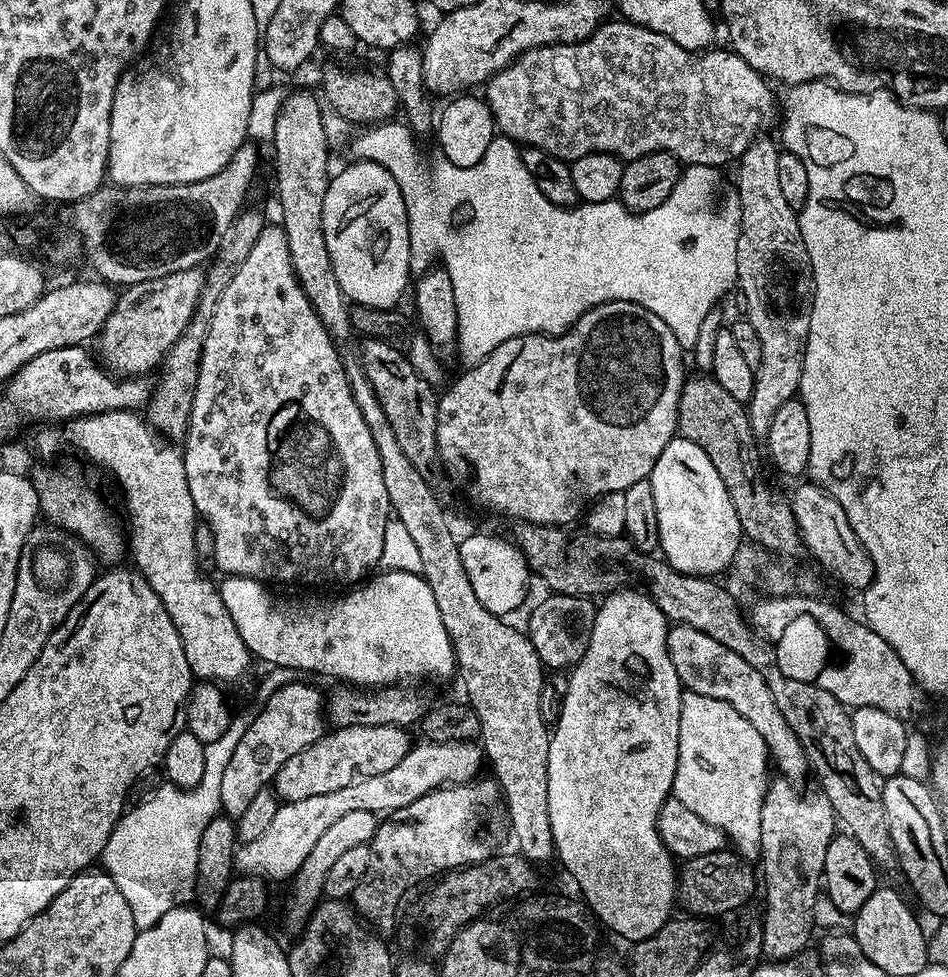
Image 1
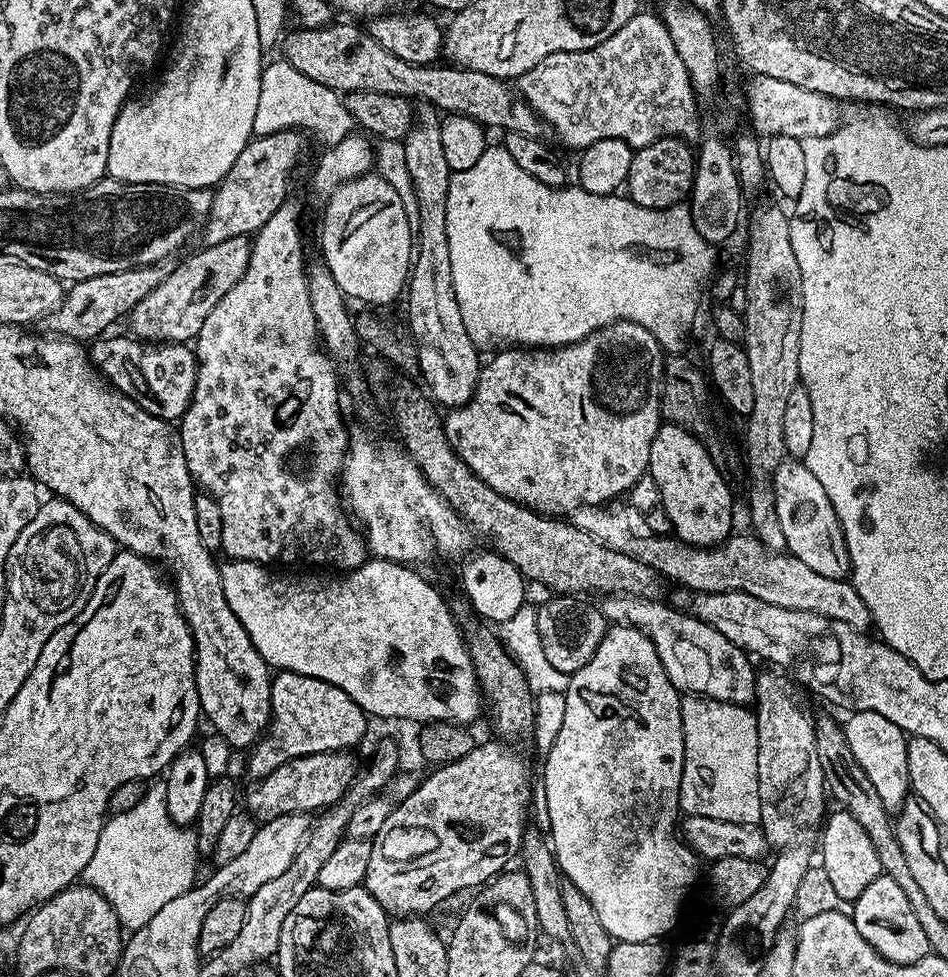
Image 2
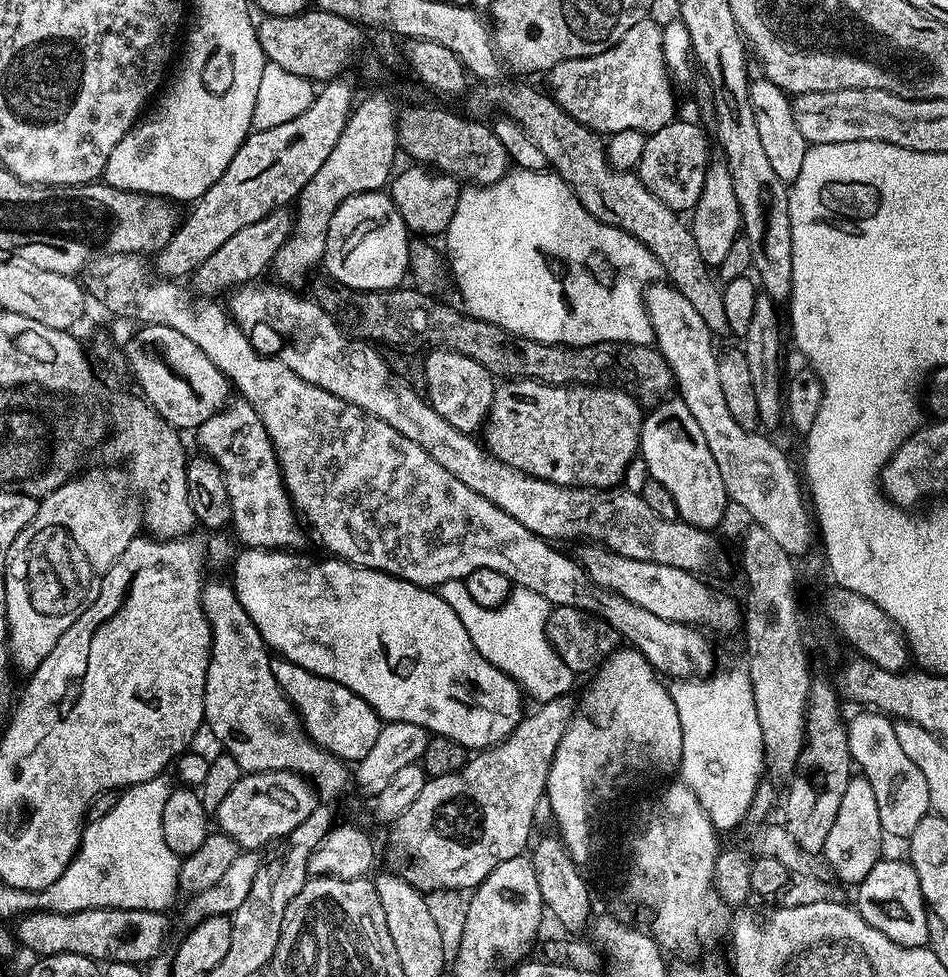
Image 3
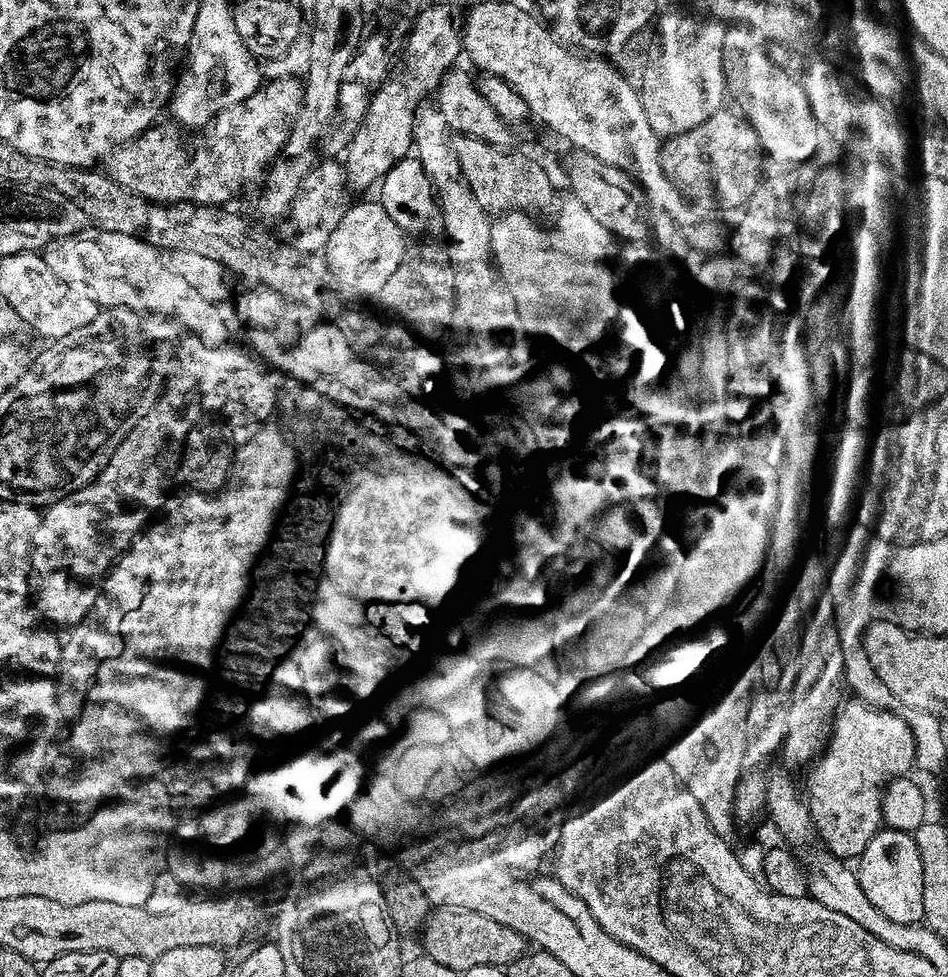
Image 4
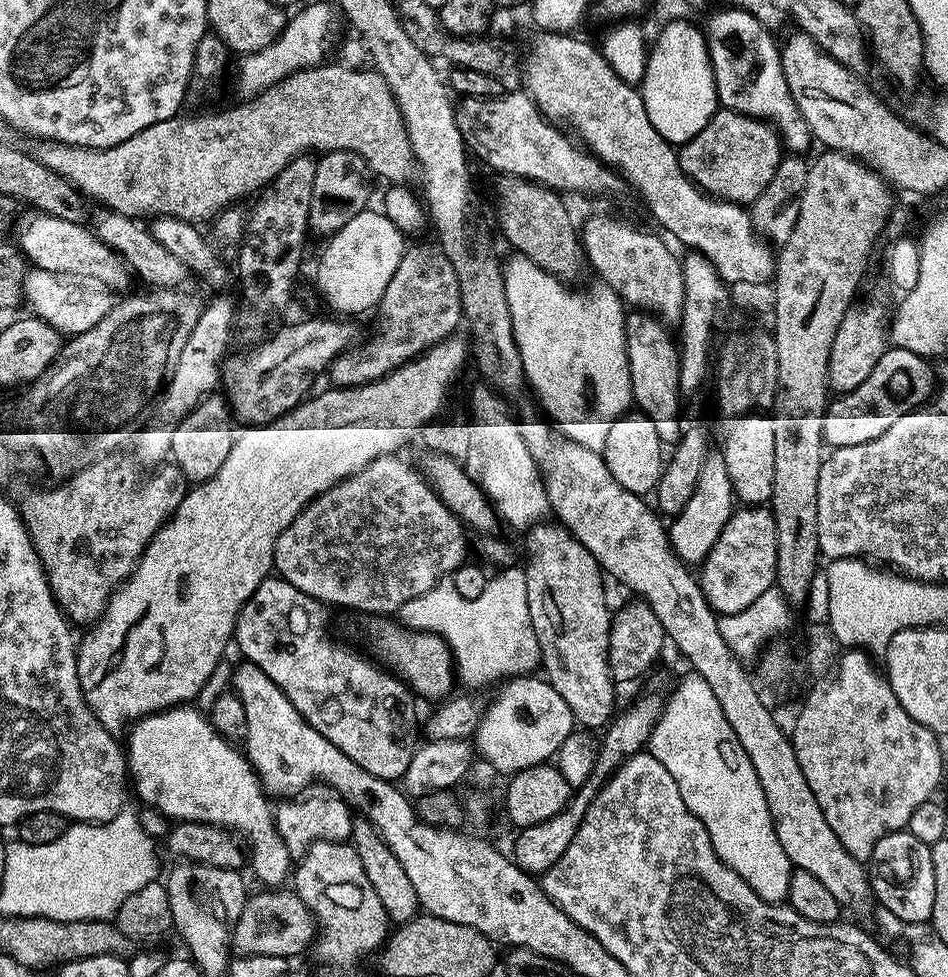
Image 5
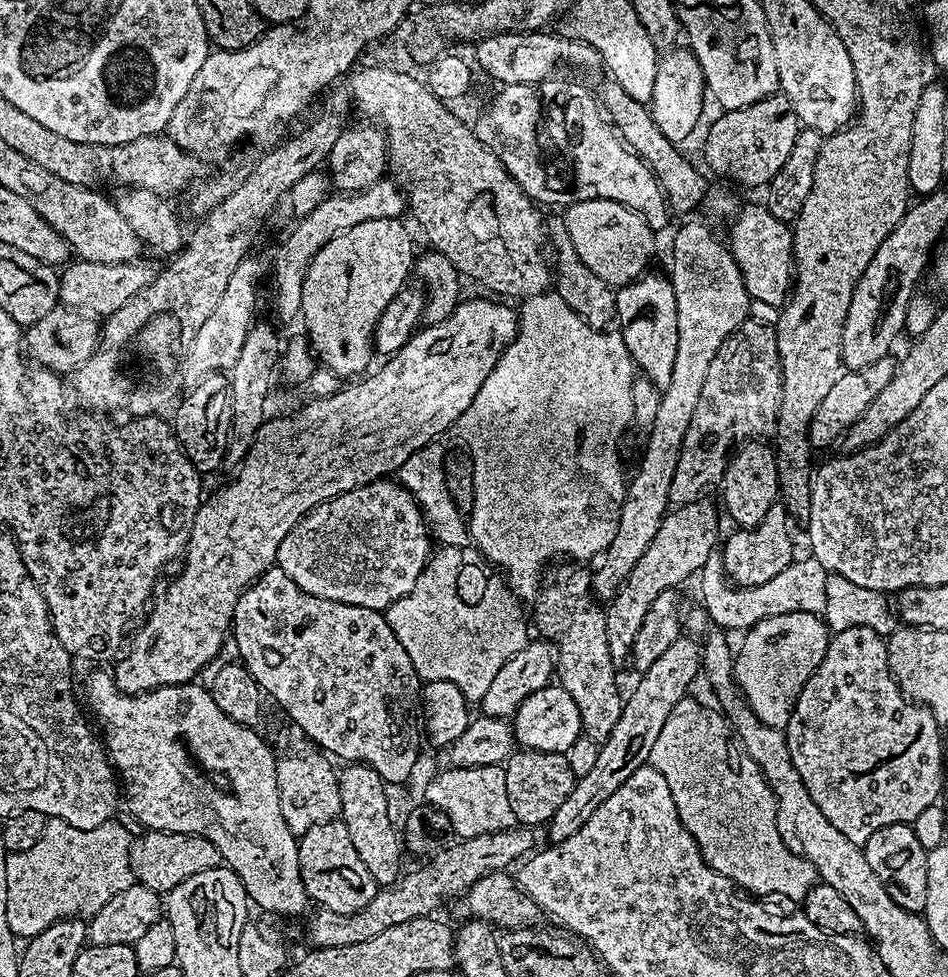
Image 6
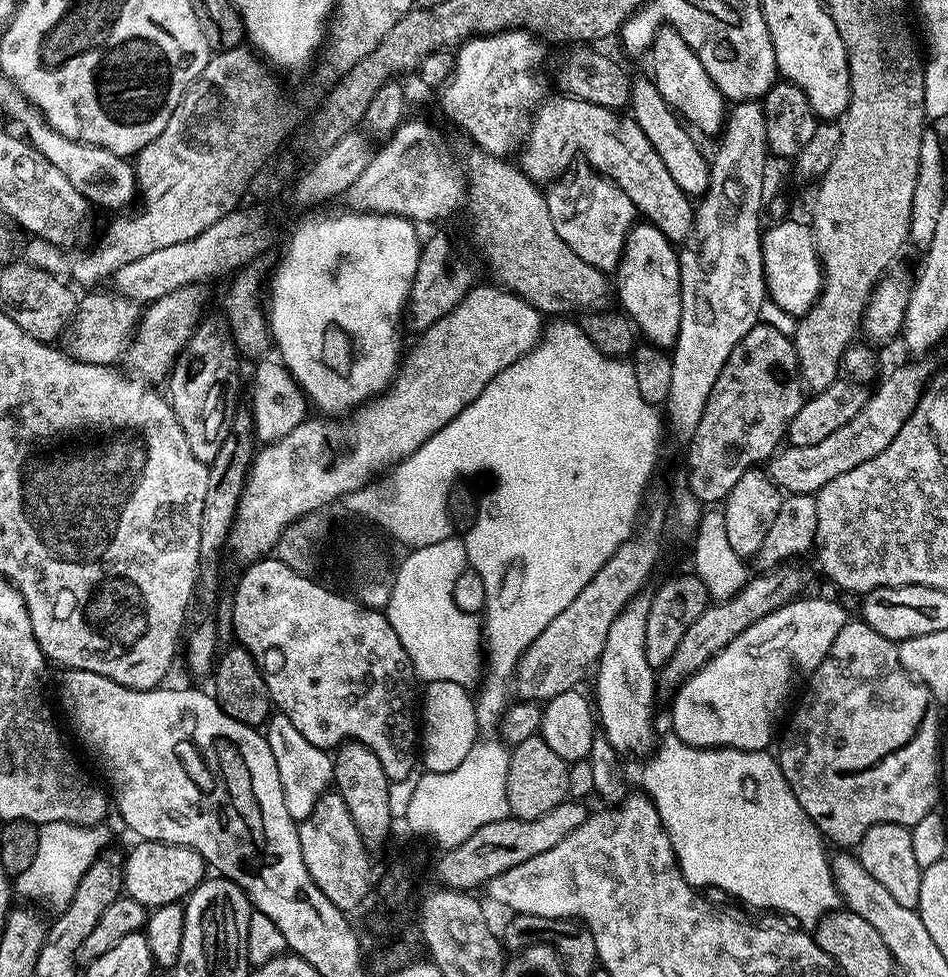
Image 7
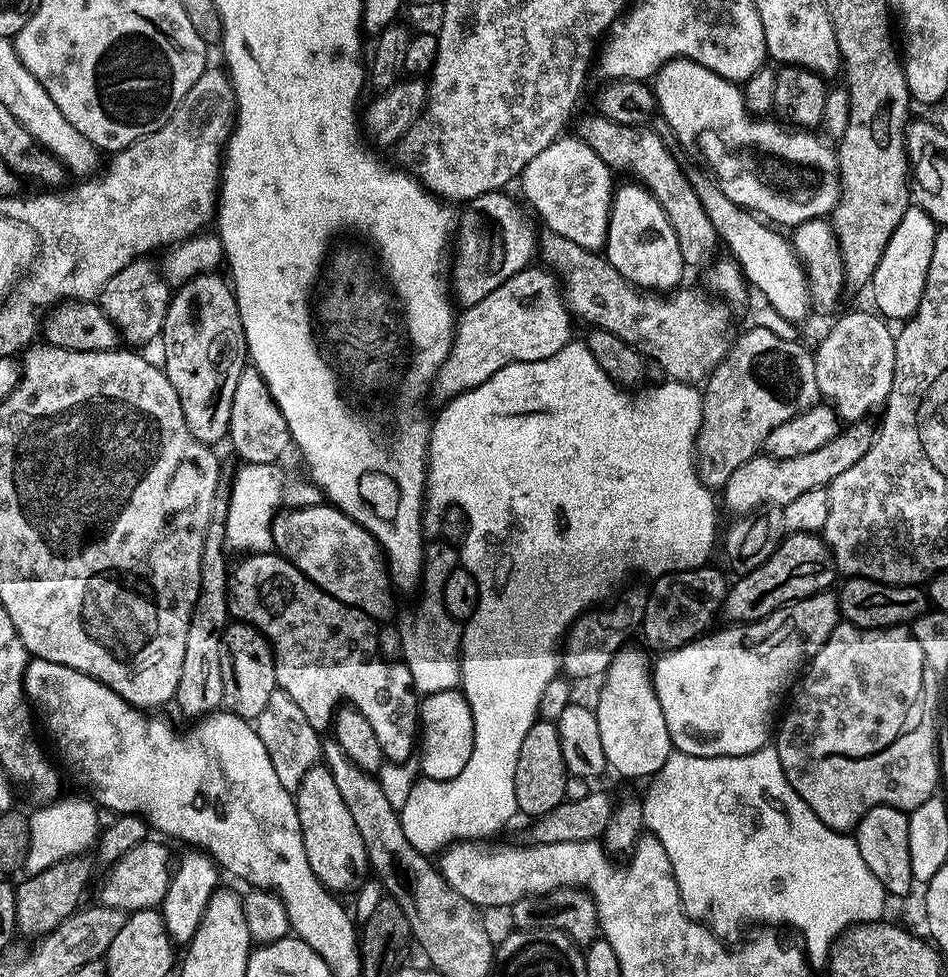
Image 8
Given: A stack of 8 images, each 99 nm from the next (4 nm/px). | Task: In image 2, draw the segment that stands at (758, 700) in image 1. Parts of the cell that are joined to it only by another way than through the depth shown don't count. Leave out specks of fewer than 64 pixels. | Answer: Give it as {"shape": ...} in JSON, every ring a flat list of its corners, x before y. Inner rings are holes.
{"shape":[[608,594,601,600,604,601,599,601,598,607,605,620,612,624,632,624,645,632,650,642,654,642,654,650,658,650,658,658,662,658,666,678,670,678,677,692,741,706,755,701,758,672,752,669,749,653,734,646,730,638,722,638,714,626,706,626,706,622,691,614,683,616,679,607,663,604,660,598,651,600,641,596]]}

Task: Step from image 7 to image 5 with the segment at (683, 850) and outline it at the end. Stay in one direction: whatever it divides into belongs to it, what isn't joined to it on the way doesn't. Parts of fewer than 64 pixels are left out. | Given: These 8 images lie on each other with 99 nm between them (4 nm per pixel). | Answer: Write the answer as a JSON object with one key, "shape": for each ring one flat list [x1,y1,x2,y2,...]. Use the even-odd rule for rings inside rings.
{"shape":[[687,675,677,682,672,697,667,697,660,720,652,731,651,751,659,760,663,760,666,770,670,770,670,778,680,784,682,802,706,826,710,842,721,860,730,865,762,899,779,905,788,899,788,883,794,865,778,842,778,834,772,825,772,815,766,806,766,794,762,794,758,774,754,774,754,766,746,750,742,750,730,722,726,720,718,698,714,697,714,690,700,675]]}

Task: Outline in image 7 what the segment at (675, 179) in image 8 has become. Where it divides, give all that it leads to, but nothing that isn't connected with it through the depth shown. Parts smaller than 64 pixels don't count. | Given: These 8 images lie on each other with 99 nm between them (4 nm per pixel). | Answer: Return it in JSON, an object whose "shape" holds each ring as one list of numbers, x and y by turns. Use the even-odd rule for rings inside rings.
{"shape":[[549,95,535,113,528,138,518,153,520,171,537,182,551,182,565,171,564,163,580,151,584,155,583,163,613,180,631,198,637,213,647,223,662,230,668,240,683,242,692,229,694,204,666,170,662,158,658,158,658,150,650,146,650,138,646,138,640,127,619,111,573,95,561,95]]}

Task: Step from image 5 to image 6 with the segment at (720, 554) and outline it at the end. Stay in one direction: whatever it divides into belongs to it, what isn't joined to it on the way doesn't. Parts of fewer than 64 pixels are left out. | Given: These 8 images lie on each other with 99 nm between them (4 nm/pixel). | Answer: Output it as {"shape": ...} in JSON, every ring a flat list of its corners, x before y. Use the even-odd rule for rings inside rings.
{"shape":[[777,502,766,510,766,518,758,522,753,528,737,527,722,544,725,574,733,584,739,588,758,587,777,577,794,561,792,554,793,521,788,515,783,503]]}

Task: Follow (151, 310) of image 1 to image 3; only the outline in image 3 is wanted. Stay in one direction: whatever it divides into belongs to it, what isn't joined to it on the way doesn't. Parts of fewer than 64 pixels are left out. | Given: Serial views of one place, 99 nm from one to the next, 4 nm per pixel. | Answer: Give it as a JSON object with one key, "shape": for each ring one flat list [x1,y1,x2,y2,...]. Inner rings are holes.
{"shape":[[281,207,231,235,191,274,191,282,196,283,195,291,212,298,217,295,215,292,220,292,223,288,232,290,237,286,259,281,263,277,260,275,269,271,274,254,278,254,280,247,292,235,293,219,293,213,287,207]]}

